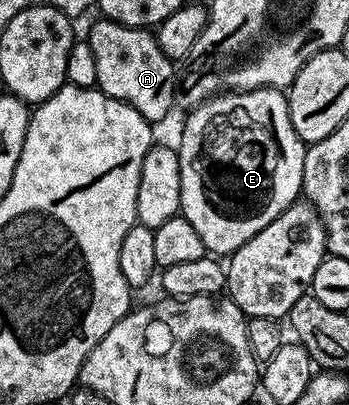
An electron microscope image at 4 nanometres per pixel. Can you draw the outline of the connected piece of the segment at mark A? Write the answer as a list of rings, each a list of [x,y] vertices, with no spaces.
[[[102,17],[96,18],[96,23],[92,25],[91,32],[85,35],[85,41],[89,45],[89,49],[93,49],[93,61],[97,64],[97,87],[98,90],[104,91],[109,97],[113,97],[122,103],[128,103],[133,109],[137,109],[137,113],[141,113],[141,117],[145,117],[147,122],[155,125],[158,124],[158,119],[163,119],[171,111],[171,106],[174,108],[177,103],[177,67],[167,54],[161,49],[158,38],[146,27],[130,27],[129,25],[121,25],[115,23],[112,19]]]

